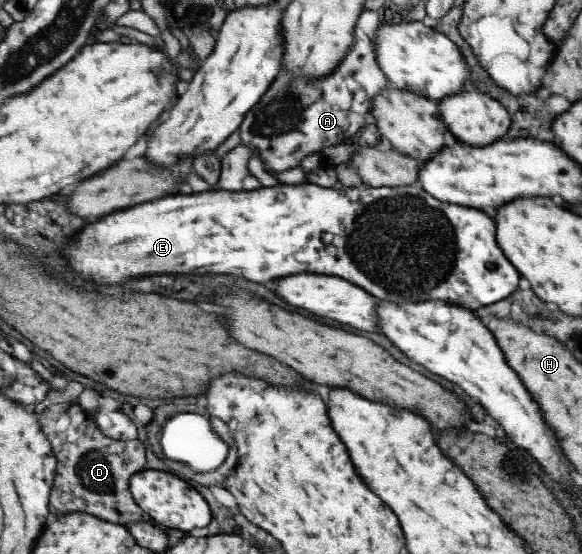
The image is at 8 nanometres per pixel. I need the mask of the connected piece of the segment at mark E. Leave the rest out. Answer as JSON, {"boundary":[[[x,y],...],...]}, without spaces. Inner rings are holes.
{"boundary":[[[284,178],[275,186],[267,188],[261,187],[255,192],[235,192],[228,190],[208,190],[197,192],[196,194],[183,192],[174,193],[163,200],[147,202],[141,206],[133,206],[129,210],[111,214],[91,226],[87,226],[81,232],[81,238],[75,246],[71,246],[67,252],[71,256],[71,268],[77,274],[83,274],[85,280],[95,280],[99,284],[109,282],[109,284],[125,284],[123,280],[127,278],[137,278],[137,276],[147,276],[147,274],[157,274],[157,272],[185,272],[185,274],[205,274],[205,272],[221,272],[221,274],[235,274],[235,276],[245,276],[253,282],[267,282],[267,280],[279,280],[291,274],[325,274],[327,276],[337,276],[354,282],[357,286],[362,286],[376,298],[383,298],[389,302],[423,302],[430,300],[440,300],[441,302],[455,302],[455,306],[467,306],[467,310],[475,310],[479,306],[493,304],[505,296],[509,296],[519,282],[517,270],[503,258],[501,250],[495,244],[493,232],[495,226],[489,216],[485,216],[479,210],[471,210],[467,206],[455,206],[447,202],[439,202],[431,198],[422,188],[415,186],[386,186],[386,187],[333,187],[327,188],[318,184],[301,183],[296,185],[292,180]]]}

